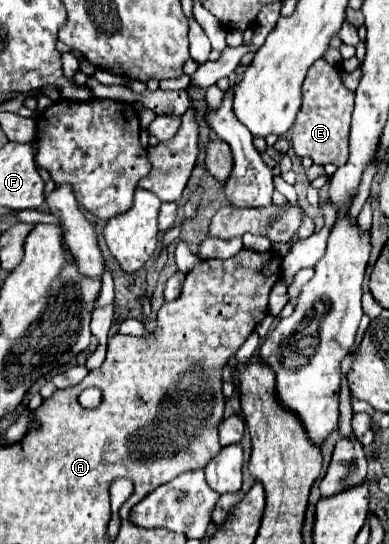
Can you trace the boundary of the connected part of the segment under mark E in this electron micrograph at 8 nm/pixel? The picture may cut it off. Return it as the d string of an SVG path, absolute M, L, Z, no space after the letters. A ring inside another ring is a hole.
M317 60L303 82L303 106L297 114L295 126L291 128L291 142L297 156L311 156L315 164L335 164L343 166L349 158L347 142L351 128L351 112L355 104L355 94L341 82L341 70L331 66L327 60Z

